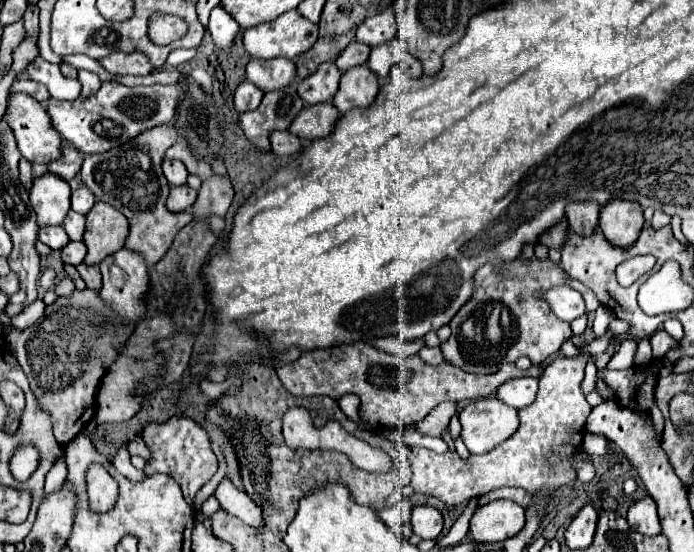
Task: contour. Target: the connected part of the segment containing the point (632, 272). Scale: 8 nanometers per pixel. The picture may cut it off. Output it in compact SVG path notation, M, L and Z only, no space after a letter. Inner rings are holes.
M652 255L632 257L632 259L622 262L616 267L618 283L620 283L622 287L630 287L636 279L640 279L640 277L646 275L646 273L650 273L654 265L656 265L656 257L652 257Z

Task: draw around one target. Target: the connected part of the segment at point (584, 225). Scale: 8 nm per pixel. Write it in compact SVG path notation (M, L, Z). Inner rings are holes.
M580 201L580 203L570 203L566 209L568 215L568 227L570 231L590 237L594 229L598 229L598 217L600 217L600 207L594 201Z

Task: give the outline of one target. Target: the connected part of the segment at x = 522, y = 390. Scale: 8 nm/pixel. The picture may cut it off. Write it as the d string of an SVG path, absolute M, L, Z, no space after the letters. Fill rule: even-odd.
M516 377L512 381L504 381L502 387L498 387L496 397L514 409L522 409L536 399L536 391L538 391L538 379Z

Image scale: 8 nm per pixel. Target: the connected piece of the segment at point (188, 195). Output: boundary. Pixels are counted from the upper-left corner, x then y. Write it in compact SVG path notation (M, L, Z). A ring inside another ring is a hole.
M188 185L170 187L170 197L166 201L166 207L170 211L184 211L184 209L192 207L194 201L196 201L196 191L190 189Z

